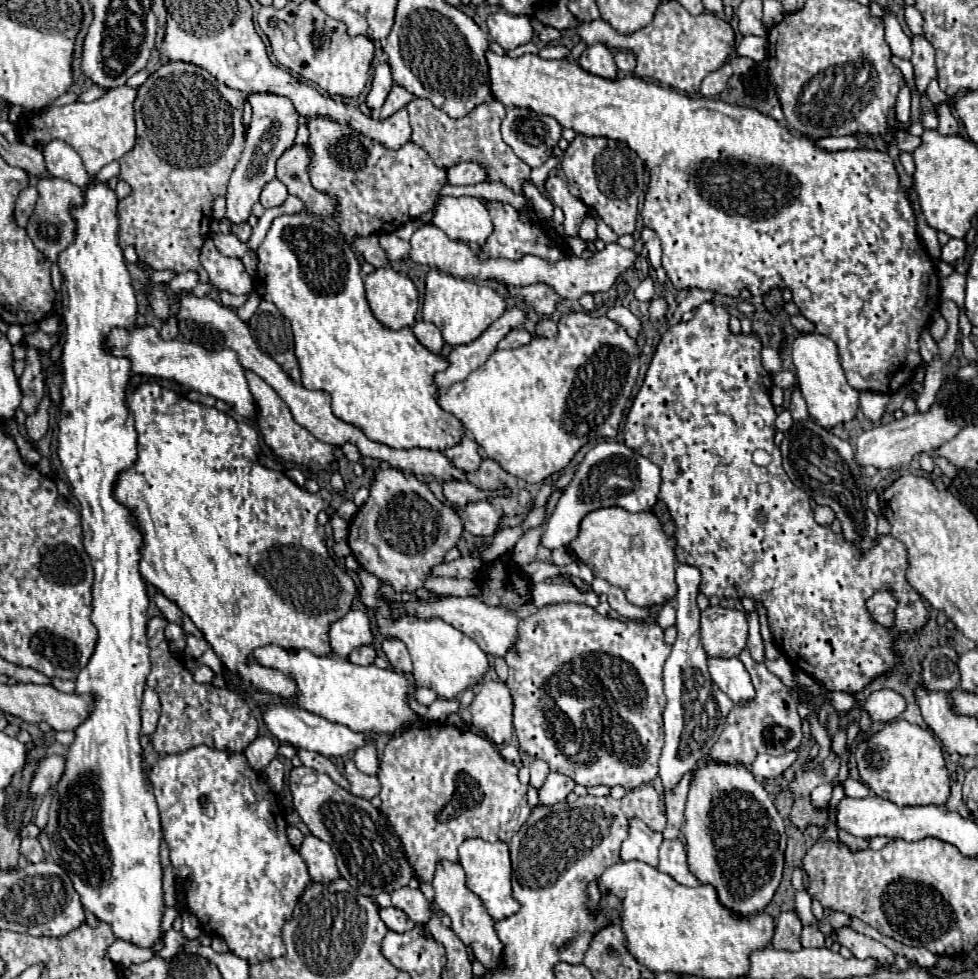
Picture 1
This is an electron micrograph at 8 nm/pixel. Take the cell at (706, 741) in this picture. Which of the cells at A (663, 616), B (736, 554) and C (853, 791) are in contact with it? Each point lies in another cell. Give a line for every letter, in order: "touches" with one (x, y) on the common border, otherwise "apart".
A: touches (675, 613)
B: touches (698, 571)
C: apart

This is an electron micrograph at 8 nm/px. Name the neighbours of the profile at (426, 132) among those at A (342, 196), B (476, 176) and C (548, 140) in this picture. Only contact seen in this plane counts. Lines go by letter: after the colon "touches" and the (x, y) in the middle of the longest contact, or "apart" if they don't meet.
A: touches (428, 155)
B: touches (473, 160)
C: touches (509, 145)

